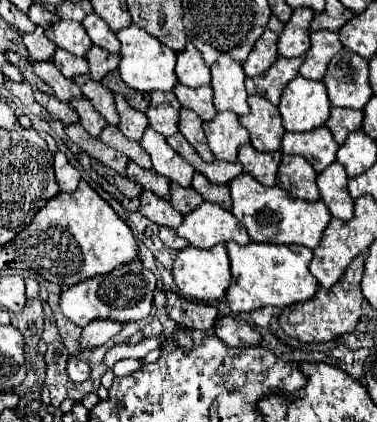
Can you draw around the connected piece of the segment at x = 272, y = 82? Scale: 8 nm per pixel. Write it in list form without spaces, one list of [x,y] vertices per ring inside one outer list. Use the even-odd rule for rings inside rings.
[[[278,57],[274,65],[260,77],[248,77],[246,79],[246,91],[248,95],[260,95],[266,97],[272,105],[278,105],[282,89],[288,81],[292,81],[298,75],[298,67],[302,65],[302,57],[284,59]]]

